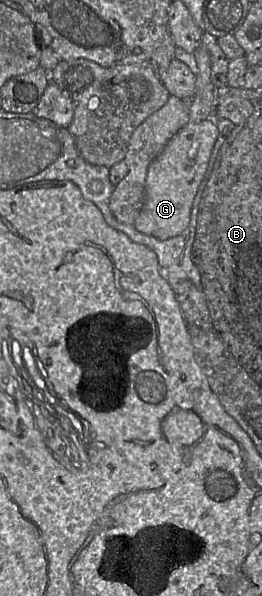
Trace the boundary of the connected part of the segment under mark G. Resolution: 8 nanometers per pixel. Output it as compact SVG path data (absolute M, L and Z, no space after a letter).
M205 119L187 123L150 163L145 182L145 202L134 227L141 233L166 240L183 233L191 218L193 200L208 167L219 135L216 123Z

